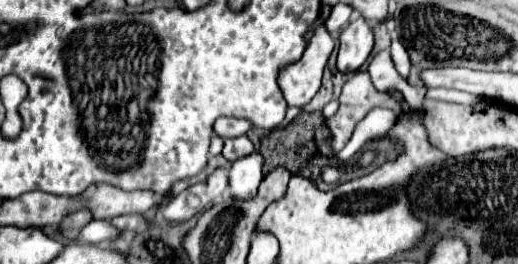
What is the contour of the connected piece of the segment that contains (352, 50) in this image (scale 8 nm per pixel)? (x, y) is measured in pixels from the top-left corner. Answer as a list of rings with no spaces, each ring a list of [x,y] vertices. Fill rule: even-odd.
[[[358,17],[350,21],[350,25],[340,35],[340,51],[338,51],[338,71],[354,73],[368,59],[374,47],[374,35],[370,25]]]

